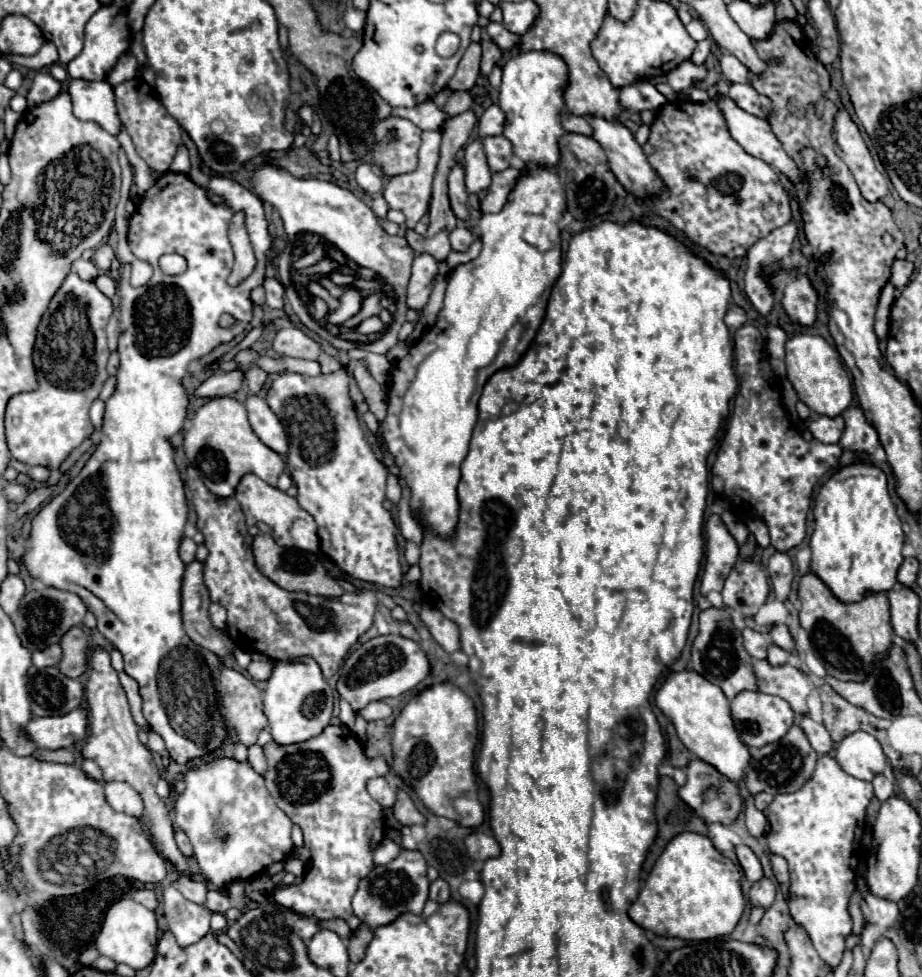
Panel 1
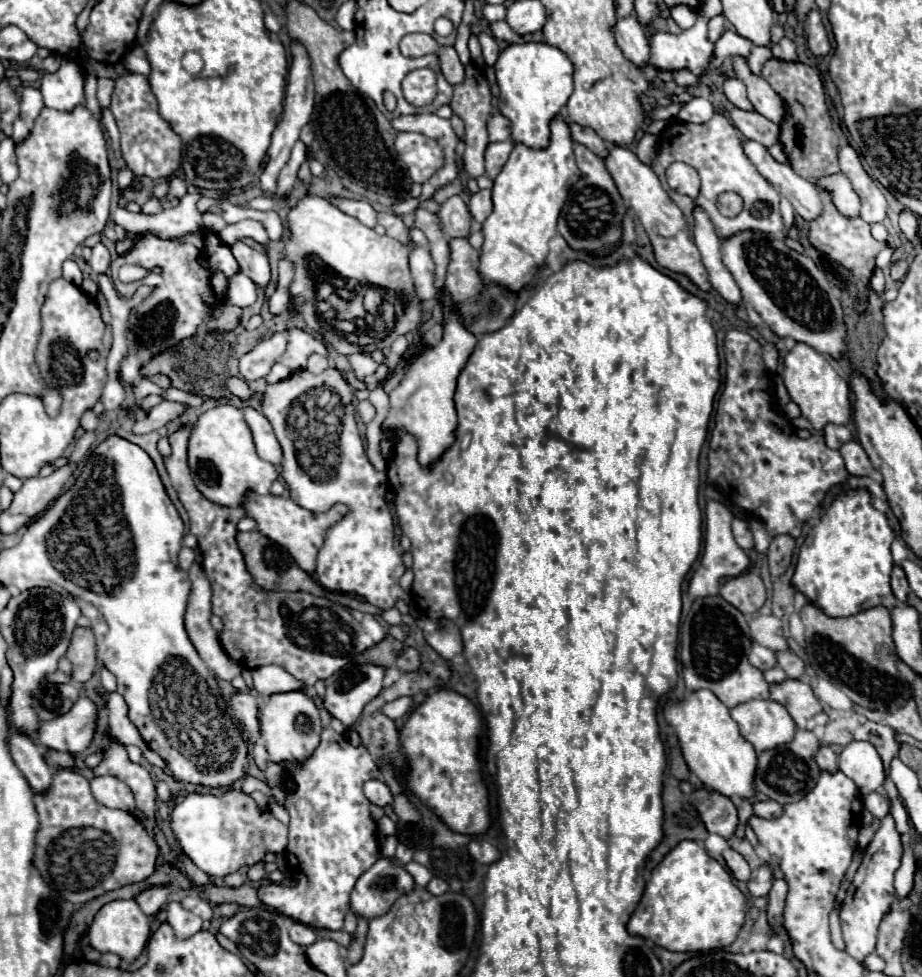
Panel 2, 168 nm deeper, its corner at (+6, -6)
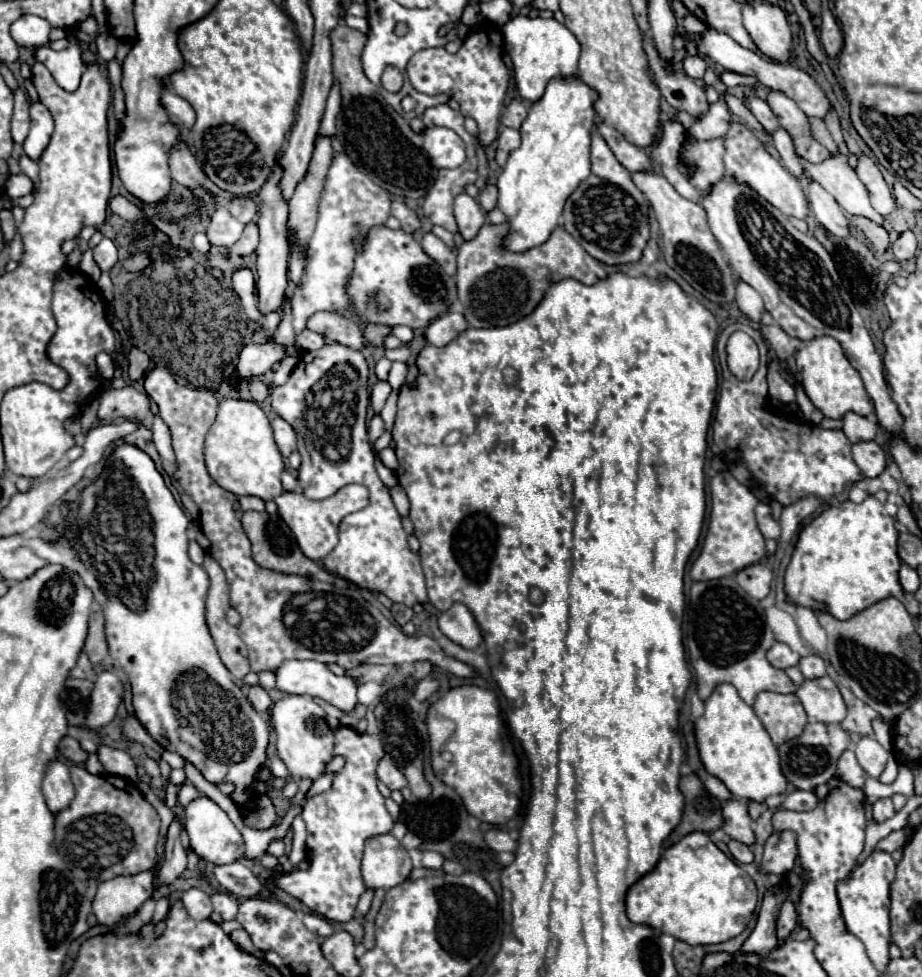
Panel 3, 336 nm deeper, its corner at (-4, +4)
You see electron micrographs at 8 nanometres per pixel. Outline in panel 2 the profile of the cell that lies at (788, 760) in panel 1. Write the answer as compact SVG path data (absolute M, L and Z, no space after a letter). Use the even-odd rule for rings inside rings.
M796 731L794 739L786 745L780 745L770 751L762 751L758 755L758 769L756 769L756 791L766 795L772 801L778 801L782 805L800 801L814 785L818 783L818 777L822 769L814 761L814 753L818 751L818 737L812 731Z

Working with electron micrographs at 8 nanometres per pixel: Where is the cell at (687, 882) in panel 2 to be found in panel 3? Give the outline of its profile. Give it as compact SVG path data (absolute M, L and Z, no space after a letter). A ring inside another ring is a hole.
M696 831L696 833L688 833L676 845L668 847L664 851L664 855L660 857L656 869L650 871L648 875L644 875L636 885L630 887L630 891L626 895L626 913L632 923L654 927L680 941L686 941L688 945L712 945L712 943L728 941L746 929L746 925L752 919L752 913L756 909L756 899L758 899L756 885L748 877L748 873L744 873L730 857L726 857L710 841L710 837L706 833ZM736 877L742 877L746 881L748 893L744 895L744 899L742 897L736 899L732 893L732 881Z

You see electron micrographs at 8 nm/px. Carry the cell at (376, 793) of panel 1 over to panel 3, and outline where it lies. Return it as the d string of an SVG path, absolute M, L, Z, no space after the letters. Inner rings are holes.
M384 757L384 759L380 761L376 773L378 773L378 779L380 779L390 791L396 791L396 789L406 787L406 779L404 779L404 775L396 769L396 765L392 763L390 757Z

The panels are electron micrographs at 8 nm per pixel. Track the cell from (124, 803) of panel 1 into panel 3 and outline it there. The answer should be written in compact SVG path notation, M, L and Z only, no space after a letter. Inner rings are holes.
M102 745L98 749L98 757L100 757L100 763L104 765L106 773L110 775L118 775L118 777L124 777L124 779L130 779L132 783L138 783L138 767L136 763L132 761L132 757L126 753L126 751L120 751L120 749L112 749L112 747L106 747Z

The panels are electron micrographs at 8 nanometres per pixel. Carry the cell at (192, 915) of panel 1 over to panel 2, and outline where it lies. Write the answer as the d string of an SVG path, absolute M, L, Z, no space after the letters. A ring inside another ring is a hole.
M174 901L168 903L166 911L168 911L168 923L172 925L172 929L180 939L186 939L202 929L202 919L190 913L188 909L182 909L180 903L174 903Z

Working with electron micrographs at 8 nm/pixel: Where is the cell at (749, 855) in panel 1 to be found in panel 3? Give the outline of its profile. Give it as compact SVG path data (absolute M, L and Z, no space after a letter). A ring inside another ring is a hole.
M730 841L730 843L728 843L728 849L730 849L732 857L734 857L738 863L752 863L752 861L754 861L754 855L752 855L750 847L744 845L744 843L740 843L740 841Z

